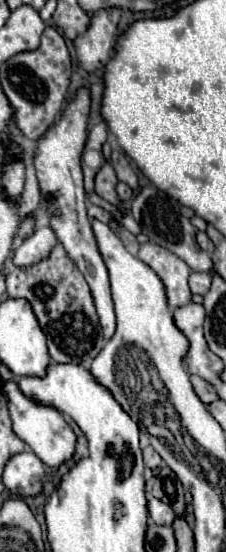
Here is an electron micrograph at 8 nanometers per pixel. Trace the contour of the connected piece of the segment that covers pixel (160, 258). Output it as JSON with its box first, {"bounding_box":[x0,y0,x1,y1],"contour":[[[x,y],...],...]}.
{"bounding_box":[137,244,191,310],"contour":[[[143,244],[137,258],[143,260],[149,268],[153,268],[155,274],[163,280],[171,310],[191,302],[191,290],[187,286],[191,268],[183,260],[179,260],[179,256],[157,244]]]}

